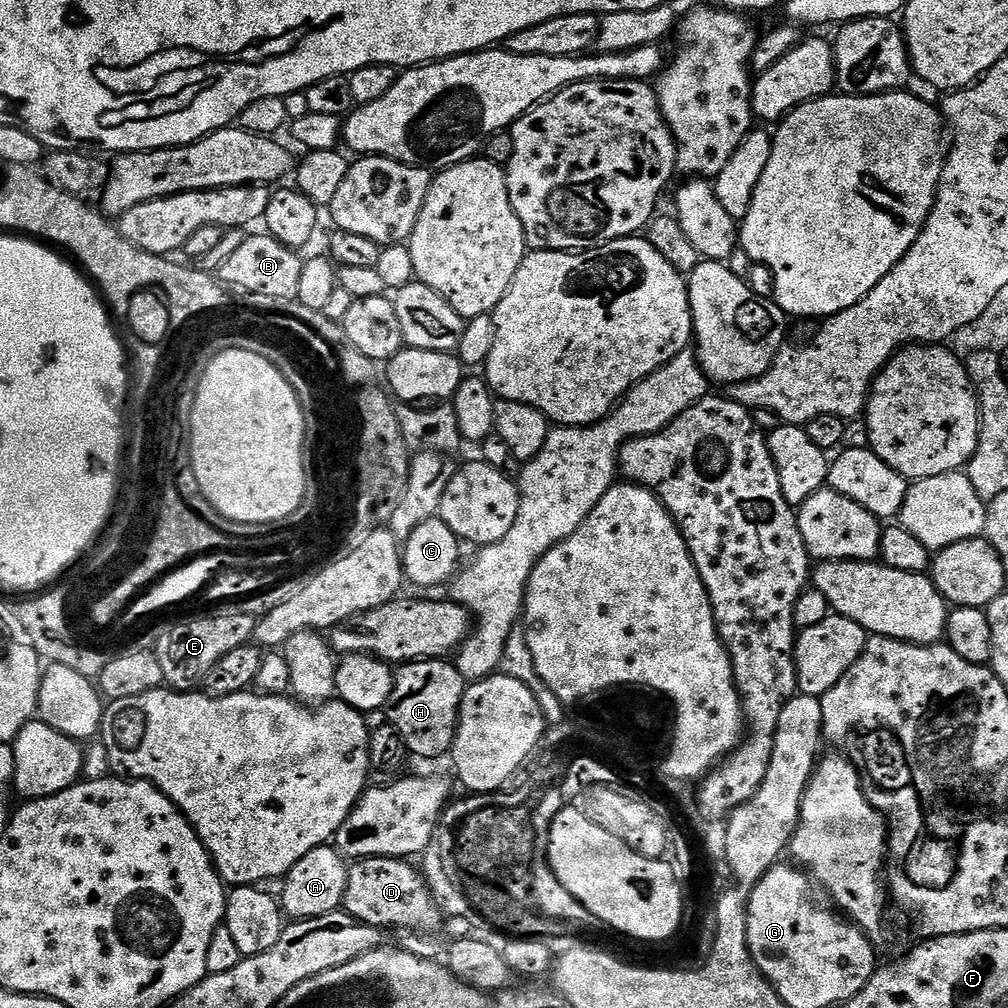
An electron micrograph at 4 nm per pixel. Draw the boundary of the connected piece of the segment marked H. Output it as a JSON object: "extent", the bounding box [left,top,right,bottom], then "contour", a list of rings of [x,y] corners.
{"extent":[386,659,466,760],"contour":[[[447,659],[414,660],[399,665],[393,675],[386,720],[400,737],[401,745],[424,760],[432,760],[443,752],[445,755],[456,733],[456,715],[460,713],[465,687],[466,681]]]}

